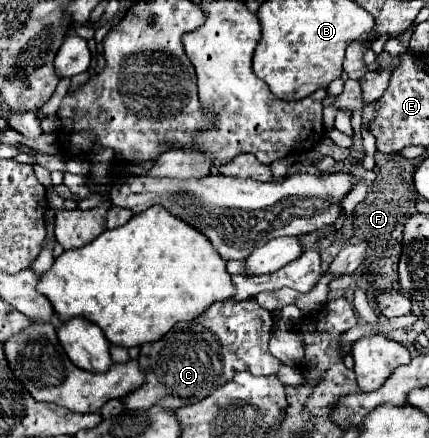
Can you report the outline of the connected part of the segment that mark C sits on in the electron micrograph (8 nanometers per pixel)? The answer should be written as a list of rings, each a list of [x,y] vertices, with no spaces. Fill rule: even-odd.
[[[254,298],[238,304],[232,304],[230,300],[212,304],[196,320],[180,322],[158,342],[140,348],[138,362],[146,372],[146,382],[124,398],[126,408],[142,410],[150,408],[150,404],[162,404],[162,408],[178,410],[194,404],[194,400],[206,398],[210,392],[232,380],[236,372],[248,370],[256,376],[276,374],[282,362],[268,350],[272,328],[272,312],[264,310]]]

